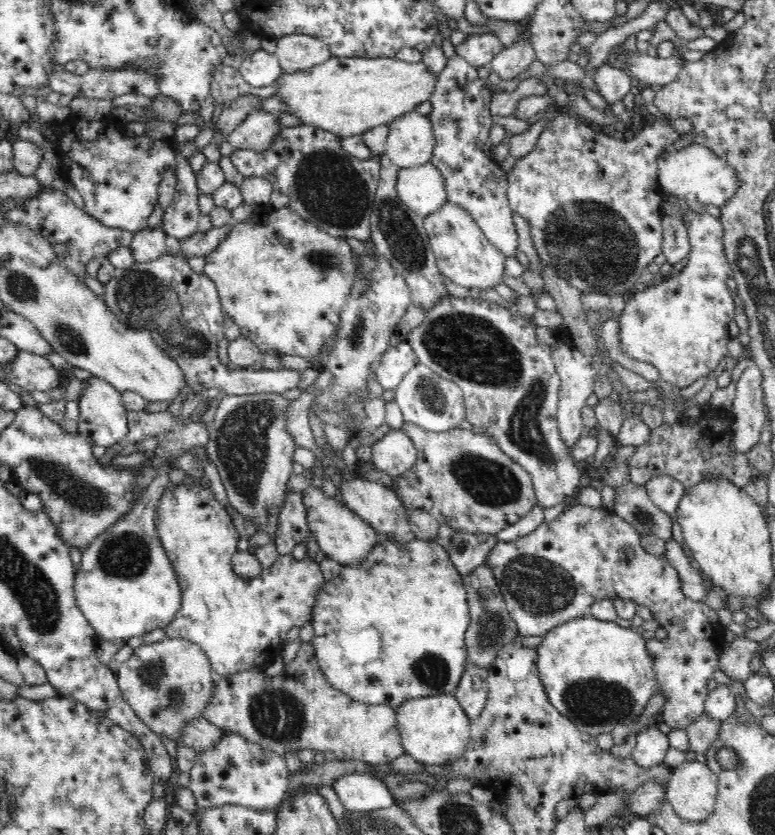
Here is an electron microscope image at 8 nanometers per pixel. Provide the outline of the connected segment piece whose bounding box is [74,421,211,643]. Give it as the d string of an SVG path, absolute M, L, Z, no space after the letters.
M190 422L182 430L176 429L161 437L157 437L158 444L152 455L160 456L164 462L160 465L160 471L144 490L139 498L139 505L129 514L118 521L104 534L94 539L94 542L82 553L81 567L75 575L75 592L78 605L88 620L91 627L100 639L126 643L133 636L143 637L146 632L168 627L176 618L182 608L182 587L178 581L177 572L169 554L162 544L157 529L157 506L162 495L172 482L170 470L174 470L174 458L178 458L184 452L190 452L198 447L210 448L209 425L201 422Z

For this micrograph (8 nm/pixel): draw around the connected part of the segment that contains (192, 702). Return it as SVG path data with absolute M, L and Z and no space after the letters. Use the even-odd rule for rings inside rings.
M168 638L135 648L130 659L120 664L115 673L124 700L141 723L154 735L176 744L183 742L186 728L192 722L206 719L217 679L204 650L184 638Z

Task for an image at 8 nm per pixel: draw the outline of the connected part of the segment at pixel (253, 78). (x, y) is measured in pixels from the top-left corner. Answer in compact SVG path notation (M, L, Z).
M262 48L242 57L239 71L246 83L256 88L270 86L284 73L278 59Z

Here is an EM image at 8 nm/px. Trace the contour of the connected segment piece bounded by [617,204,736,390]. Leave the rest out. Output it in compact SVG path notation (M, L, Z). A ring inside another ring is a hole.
M681 206L687 214L687 232L689 235L690 253L684 268L678 274L661 280L659 284L650 284L642 291L633 294L618 315L617 341L624 354L632 360L648 362L658 370L658 380L673 386L675 390L690 387L694 382L707 377L713 372L722 358L727 354L726 344L729 335L726 326L734 318L736 307L730 294L728 278L734 271L730 264L724 245L724 227L716 211L696 215Z

